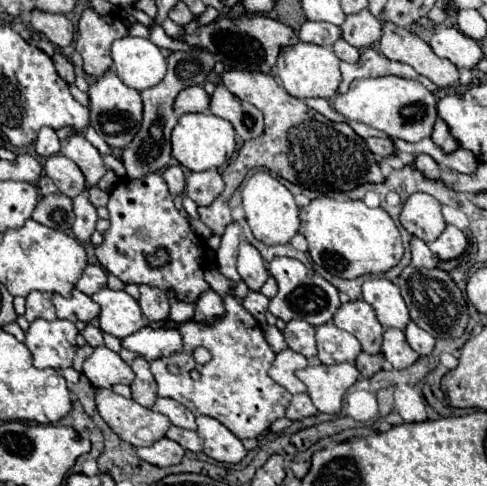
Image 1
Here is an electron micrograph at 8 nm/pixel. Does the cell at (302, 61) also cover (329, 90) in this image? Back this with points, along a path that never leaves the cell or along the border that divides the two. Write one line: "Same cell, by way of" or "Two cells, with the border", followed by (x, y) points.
Same cell, by way of (313, 75)

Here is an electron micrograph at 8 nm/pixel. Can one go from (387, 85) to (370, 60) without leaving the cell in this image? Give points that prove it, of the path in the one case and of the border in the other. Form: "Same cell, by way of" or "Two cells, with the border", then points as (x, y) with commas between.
Two cells, with the border (340, 94), (348, 92), (350, 84), (354, 80), (364, 78), (394, 75), (400, 78), (418, 80), (418, 82), (422, 83)

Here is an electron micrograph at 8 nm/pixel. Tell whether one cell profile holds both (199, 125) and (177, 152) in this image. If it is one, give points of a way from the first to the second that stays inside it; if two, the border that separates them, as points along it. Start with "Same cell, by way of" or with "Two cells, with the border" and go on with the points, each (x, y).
Same cell, by way of (187, 137)

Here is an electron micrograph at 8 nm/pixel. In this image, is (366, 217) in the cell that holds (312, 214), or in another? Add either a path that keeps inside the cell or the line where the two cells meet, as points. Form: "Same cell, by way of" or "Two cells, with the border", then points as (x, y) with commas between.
Same cell, by way of (321, 206), (358, 218)

